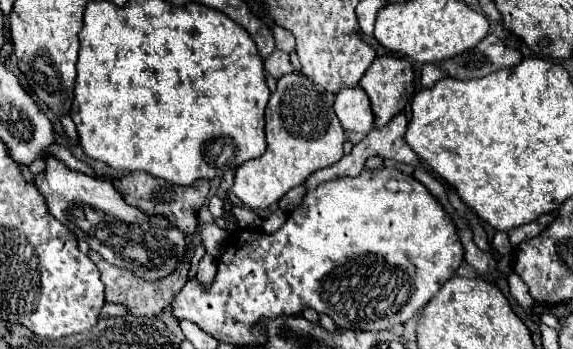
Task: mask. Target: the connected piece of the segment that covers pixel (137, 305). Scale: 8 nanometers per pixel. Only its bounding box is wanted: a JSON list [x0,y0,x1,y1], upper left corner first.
[88,250,190,318]

